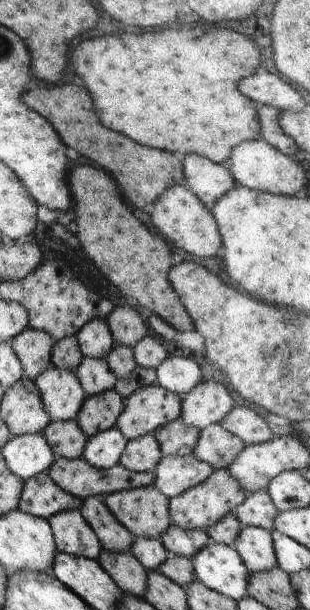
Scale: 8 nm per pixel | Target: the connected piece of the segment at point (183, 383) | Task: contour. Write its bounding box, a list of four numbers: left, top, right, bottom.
[156,356,202,398]

